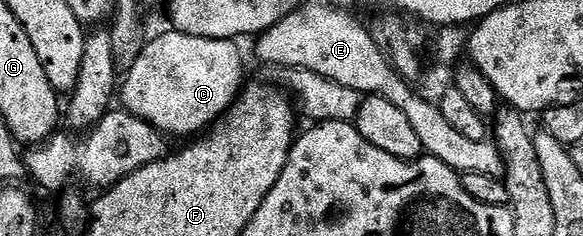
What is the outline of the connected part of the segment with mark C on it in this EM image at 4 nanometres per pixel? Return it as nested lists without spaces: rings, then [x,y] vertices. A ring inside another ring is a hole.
[[[168,32],[159,34],[154,41],[146,40],[139,59],[135,59],[135,67],[128,69],[120,82],[119,101],[125,104],[124,112],[151,123],[151,127],[170,138],[192,138],[220,121],[237,100],[245,61],[236,40]]]

